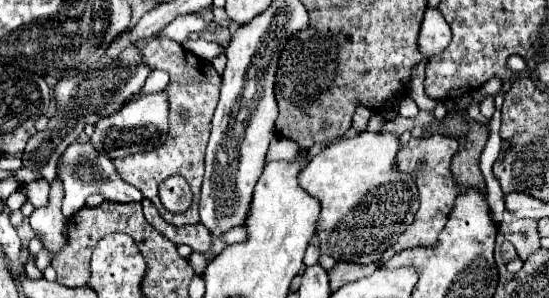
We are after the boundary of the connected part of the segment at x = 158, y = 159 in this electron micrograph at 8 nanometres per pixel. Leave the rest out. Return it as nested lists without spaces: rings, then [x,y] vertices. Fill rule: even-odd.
[[[151,40],[145,42],[143,46],[139,46],[139,52],[143,52],[143,62],[151,68],[151,70],[167,70],[171,76],[169,86],[165,88],[167,98],[169,98],[169,134],[167,140],[161,148],[157,148],[155,152],[147,152],[147,154],[131,154],[125,156],[121,160],[113,160],[115,170],[119,172],[121,180],[125,180],[127,184],[139,188],[143,192],[145,198],[149,198],[155,208],[159,210],[159,214],[175,224],[175,226],[183,226],[183,224],[197,224],[197,204],[199,204],[199,194],[201,194],[201,182],[203,182],[203,170],[205,170],[205,146],[209,140],[209,132],[211,132],[211,116],[215,112],[215,104],[219,100],[219,90],[221,90],[221,76],[217,74],[217,70],[211,66],[211,62],[197,58],[195,54],[185,54],[183,58],[183,48],[181,44],[173,42],[173,40]],[[185,108],[189,112],[189,120],[185,124],[181,124],[179,120],[179,110]],[[169,176],[183,176],[193,192],[193,202],[185,212],[171,212],[167,210],[159,196],[157,196],[157,188],[163,180],[167,180]]]

